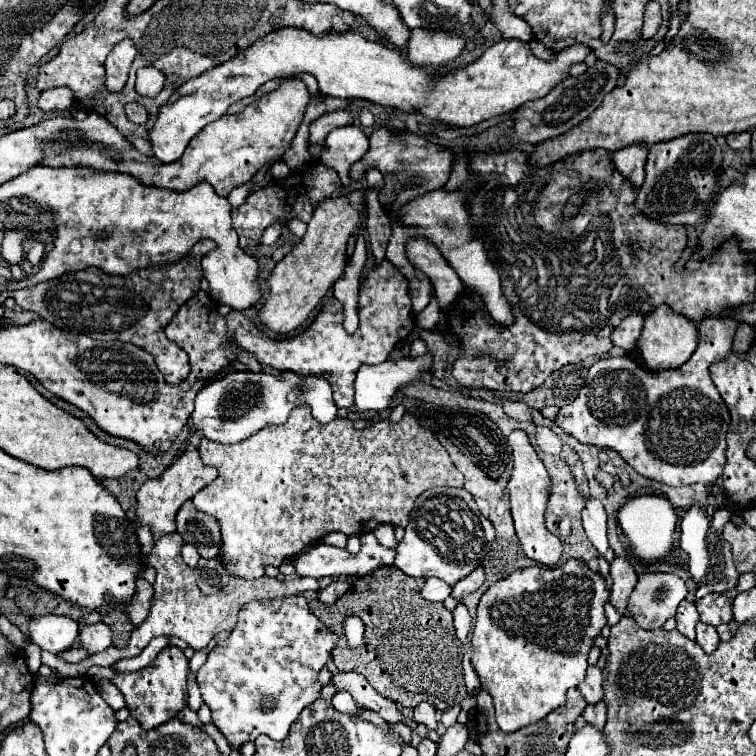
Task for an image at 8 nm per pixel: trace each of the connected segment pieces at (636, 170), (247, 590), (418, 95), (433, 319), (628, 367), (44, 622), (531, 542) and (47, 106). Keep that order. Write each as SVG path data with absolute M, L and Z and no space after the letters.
M631 145L631 147L619 149L617 153L613 153L613 165L637 189L645 177L645 161L647 161L645 145Z
M179 533L175 535L165 535L159 537L153 545L153 551L149 555L149 565L155 567L157 571L157 579L153 583L155 589L155 603L151 607L149 617L135 627L135 631L131 633L131 641L129 645L121 651L113 647L113 659L121 659L121 657L137 657L155 637L179 637L183 641L187 641L187 645L191 649L203 649L209 645L209 641L221 633L221 631L233 631L235 623L237 623L237 615L239 611L245 607L245 603L249 601L267 601L267 599L285 599L285 597L295 597L301 595L305 591L317 591L319 585L317 579L311 577L297 577L297 579L289 579L285 581L277 581L277 579L255 579L255 581L247 581L247 579L229 579L229 585L217 593L217 595L203 595L195 583L193 577L193 569L189 569L181 557L181 547L183 547L183 539Z
M289 27L265 35L239 57L183 83L169 97L167 105L159 109L157 121L149 131L149 143L159 161L173 163L183 155L187 143L203 127L223 117L233 103L253 95L269 79L285 79L299 73L311 73L319 81L319 91L323 95L339 99L359 97L403 111L419 109L423 115L447 125L471 127L491 117L511 113L523 103L547 95L551 87L567 77L569 65L583 61L589 53L591 49L575 45L557 53L553 61L541 61L531 53L527 41L503 39L489 47L469 67L457 69L439 81L433 81L425 69L409 65L399 51L393 51L381 43L371 43L363 39L359 31L315 37L309 31Z
M435 294L432 295L430 303L427 307L417 315L417 327L420 330L432 330L439 322L439 315L441 309L439 308Z
M711 317L699 323L699 347L691 359L675 371L647 371L641 369L629 357L609 357L595 361L589 367L583 391L569 405L563 405L555 423L571 433L577 441L587 445L599 445L617 451L639 475L665 483L669 487L713 483L723 475L725 467L725 433L729 427L729 411L715 391L709 377L709 365L727 359L731 355L737 321L733 317Z
M41 615L29 623L31 641L49 653L61 653L69 649L79 635L79 625L69 617Z
M513 431L509 437L509 447L513 451L513 473L511 473L511 479L507 483L507 489L509 489L509 501L511 501L511 517L515 521L515 533L519 537L519 543L521 543L521 549L523 553L541 563L541 565L547 565L547 567L553 567L559 557L561 557L561 543L559 539L547 531L545 527L545 513L547 513L547 503L549 503L549 485L551 485L551 479L549 479L549 473L543 465L543 461L537 457L533 445L529 443L527 439L527 433L525 431Z
M67 87L47 89L37 99L37 107L41 111L63 111L69 109L71 105L73 105L73 95L71 91L67 91Z

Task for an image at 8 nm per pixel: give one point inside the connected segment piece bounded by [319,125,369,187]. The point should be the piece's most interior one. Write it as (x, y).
(347, 145)

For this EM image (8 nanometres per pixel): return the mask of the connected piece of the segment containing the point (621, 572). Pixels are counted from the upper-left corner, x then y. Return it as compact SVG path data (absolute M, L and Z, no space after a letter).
M615 557L611 563L611 595L609 603L623 615L627 613L627 603L631 597L631 591L637 585L637 575L627 559Z

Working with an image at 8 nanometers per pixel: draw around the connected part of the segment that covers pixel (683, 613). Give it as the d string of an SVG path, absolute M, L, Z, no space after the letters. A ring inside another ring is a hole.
M683 601L679 605L679 611L677 611L675 619L677 619L677 631L683 633L685 637L689 637L691 641L695 641L695 625L699 621L699 611L697 611L695 603Z

